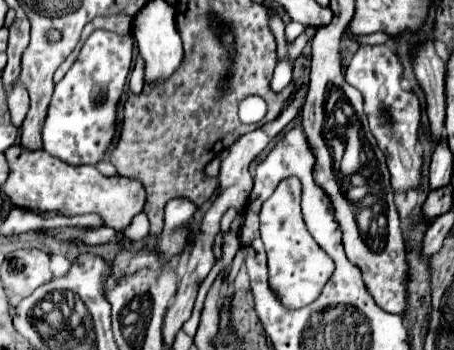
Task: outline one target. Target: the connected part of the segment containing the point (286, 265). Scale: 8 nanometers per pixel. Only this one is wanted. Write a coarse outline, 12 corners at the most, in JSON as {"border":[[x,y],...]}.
{"border":[[301,182],[263,202],[269,282],[287,308],[317,298],[333,262],[301,216]]}

